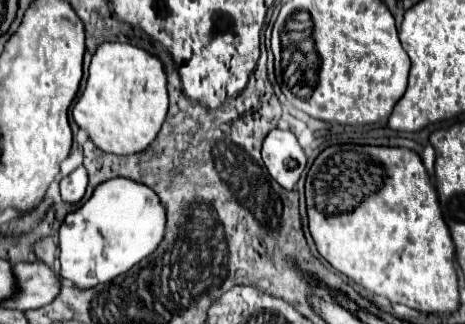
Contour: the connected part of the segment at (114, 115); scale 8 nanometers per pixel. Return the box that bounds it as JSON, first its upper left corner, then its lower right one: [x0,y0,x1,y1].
[73,42,167,154]

